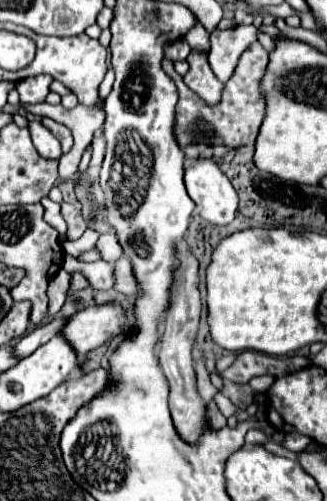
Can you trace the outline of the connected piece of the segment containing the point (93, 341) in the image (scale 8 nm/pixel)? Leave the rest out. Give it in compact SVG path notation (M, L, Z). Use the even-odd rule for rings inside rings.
M107 302L99 306L83 308L73 314L67 326L61 330L61 336L75 348L77 354L87 354L117 334L129 334L133 326L129 324L127 312L119 302Z

